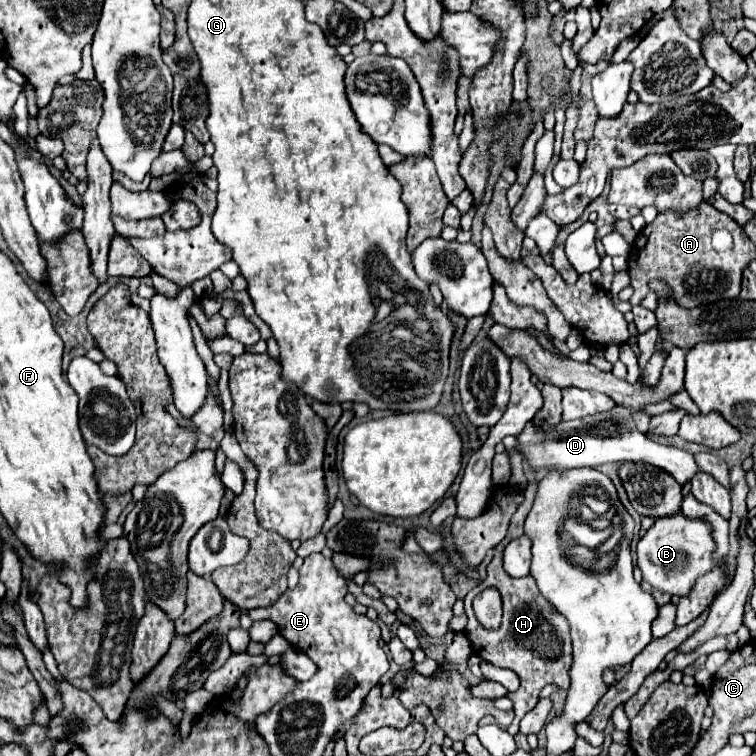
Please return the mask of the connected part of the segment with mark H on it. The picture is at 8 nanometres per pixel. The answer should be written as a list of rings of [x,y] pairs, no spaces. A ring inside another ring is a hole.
[[[499,544],[495,548],[495,558],[487,568],[485,580],[465,596],[465,614],[467,614],[465,634],[471,640],[475,654],[479,654],[483,660],[491,662],[493,666],[513,670],[521,680],[519,690],[511,692],[507,696],[513,700],[515,720],[505,730],[511,736],[515,736],[519,732],[519,720],[529,710],[535,708],[537,696],[543,690],[543,686],[555,684],[557,688],[567,690],[567,672],[571,668],[571,636],[569,636],[567,618],[557,614],[557,612],[551,612],[555,608],[541,596],[533,576],[525,576],[525,578],[515,580],[515,578],[509,578],[509,574],[505,574],[503,562],[501,562],[503,550],[505,550],[503,544]],[[485,588],[497,588],[501,594],[501,600],[503,600],[503,622],[497,628],[497,632],[487,632],[485,628],[481,628],[477,624],[477,618],[475,618],[473,608],[471,608],[473,598],[479,592],[483,592]]]

